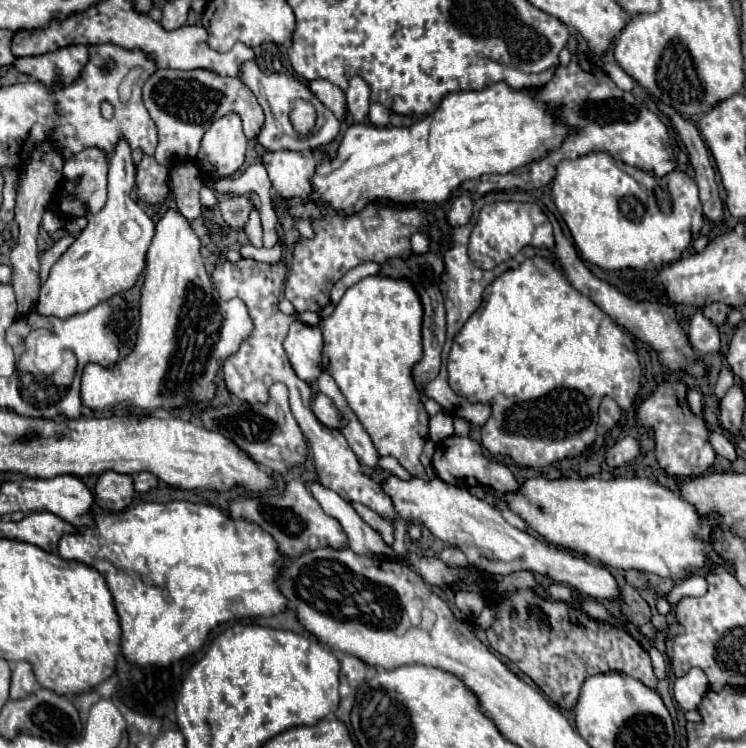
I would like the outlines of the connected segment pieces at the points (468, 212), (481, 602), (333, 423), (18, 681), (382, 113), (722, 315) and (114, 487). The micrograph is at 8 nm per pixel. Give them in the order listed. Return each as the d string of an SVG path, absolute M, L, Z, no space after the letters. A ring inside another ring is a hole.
M462 194L452 202L452 208L448 212L448 222L450 226L464 226L468 224L470 216L472 216L472 200L468 194Z
M462 590L462 592L456 592L456 606L458 606L458 610L464 612L464 614L472 612L472 614L478 616L478 614L482 612L482 608L486 606L486 600L484 600L484 596L478 594L478 592Z
M318 394L314 400L312 400L312 412L316 414L316 418L324 424L324 426L328 426L328 428L340 428L344 422L340 420L340 416L338 416L338 410L334 408L334 404L332 404L332 400L328 398L328 396L322 396L322 394Z
M26 660L12 662L12 684L10 684L10 698L26 698L34 688L38 688L36 676L32 672L32 664Z
M370 104L368 118L374 126L388 126L390 124L390 112L382 104Z
M714 302L714 304L708 304L708 306L702 308L704 316L706 316L708 320L712 320L714 326L722 326L722 324L726 322L728 310L730 310L730 308L728 308L726 304L722 304L722 302Z
M104 472L96 486L94 486L94 502L96 506L118 512L130 506L134 496L132 488L132 476L128 474L118 474L118 472Z

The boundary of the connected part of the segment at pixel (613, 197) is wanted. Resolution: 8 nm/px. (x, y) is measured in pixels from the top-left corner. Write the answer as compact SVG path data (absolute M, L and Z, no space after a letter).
M592 152L576 160L562 160L552 182L552 200L572 232L580 256L602 270L654 270L672 264L690 246L692 232L700 232L704 224L698 186L684 170L674 168L670 174L660 178L648 170L614 162L606 152Z

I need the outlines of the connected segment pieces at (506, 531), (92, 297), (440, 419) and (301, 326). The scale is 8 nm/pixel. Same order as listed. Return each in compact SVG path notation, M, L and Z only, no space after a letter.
M394 474L386 476L380 482L380 486L392 498L392 504L398 516L396 525L394 524L395 539L392 549L399 557L407 553L405 545L407 524L416 522L416 524L424 524L442 542L460 548L466 554L470 566L474 568L488 570L492 574L510 574L518 570L530 570L530 572L550 576L554 582L564 582L572 586L574 590L578 590L580 594L590 596L594 600L618 598L616 580L604 566L594 566L580 556L574 556L562 548L556 548L544 542L542 538L516 530L502 518L500 510L476 498L466 488L446 484L444 480L438 480L438 478L424 480L414 476L410 480L402 480Z
M118 142L108 168L108 200L98 214L88 216L88 226L52 266L36 302L36 312L40 316L56 316L64 320L134 286L144 268L146 250L154 236L154 220L130 196L136 184L134 178L136 166L132 164L130 148L126 142Z
M438 412L434 418L430 418L430 440L440 444L442 440L446 440L448 436L452 436L452 418L446 416L444 412Z
M300 320L290 324L290 332L284 340L288 360L294 372L306 380L314 382L318 378L322 360L322 332L316 326L308 326Z

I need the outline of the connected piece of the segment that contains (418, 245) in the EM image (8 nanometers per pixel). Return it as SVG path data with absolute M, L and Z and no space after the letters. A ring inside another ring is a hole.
M416 232L411 236L412 251L417 254L424 254L430 250L430 242L424 234Z

